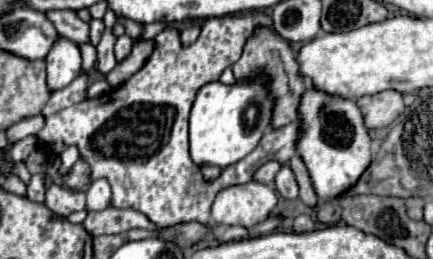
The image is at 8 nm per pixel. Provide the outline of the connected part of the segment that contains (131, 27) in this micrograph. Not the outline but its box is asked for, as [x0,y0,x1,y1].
[116,16,144,40]

